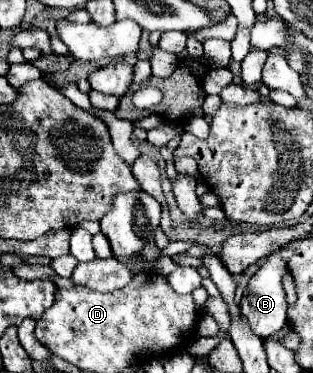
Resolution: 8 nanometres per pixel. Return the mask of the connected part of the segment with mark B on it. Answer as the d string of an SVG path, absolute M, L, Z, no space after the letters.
M270 255L246 285L244 297L240 301L240 309L250 323L250 329L260 337L268 337L280 331L286 323L286 293L282 287L282 277L286 275L286 271L288 271L286 261L280 259L278 255Z

